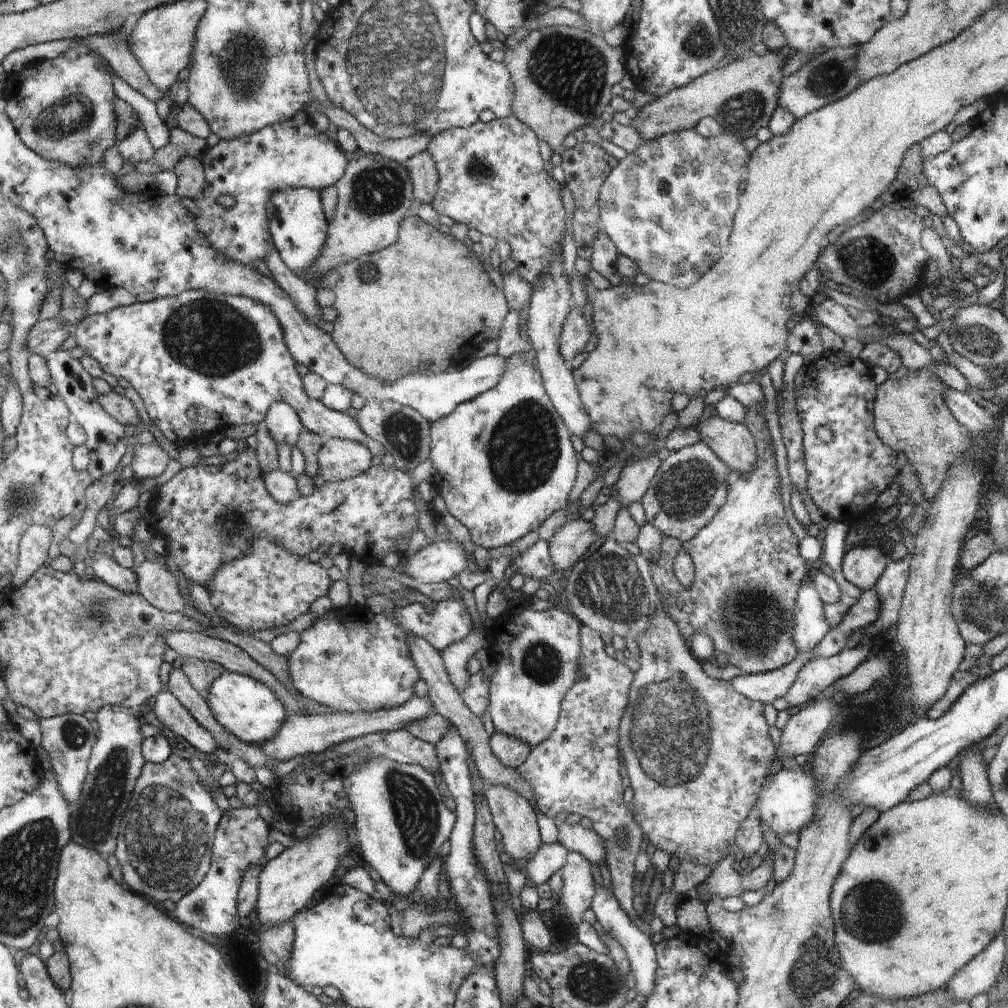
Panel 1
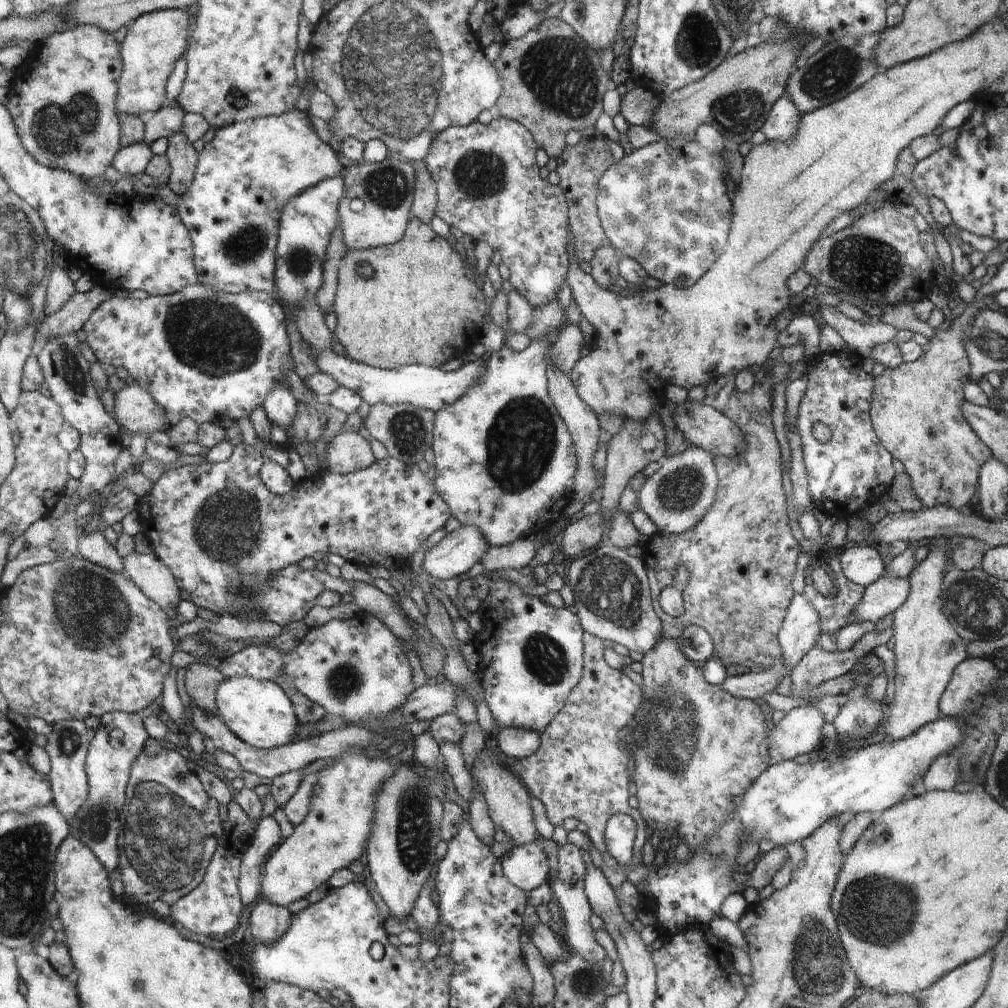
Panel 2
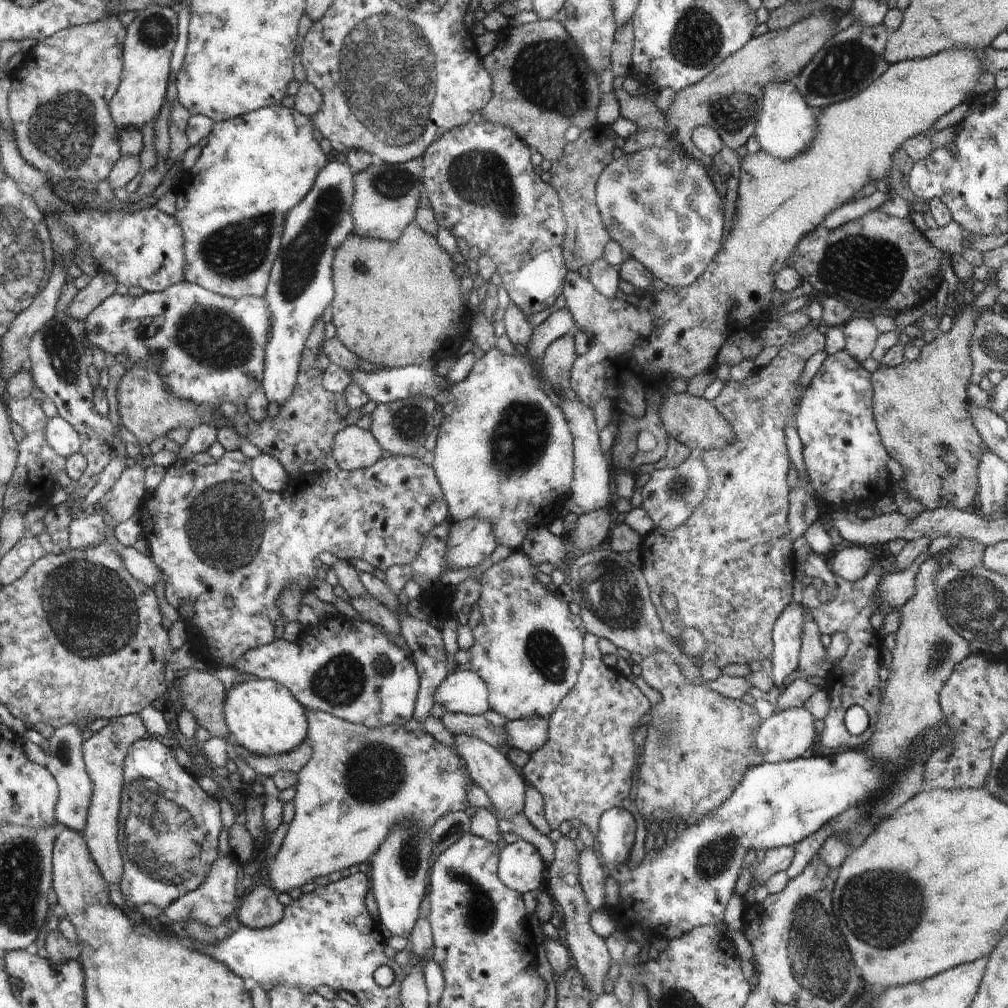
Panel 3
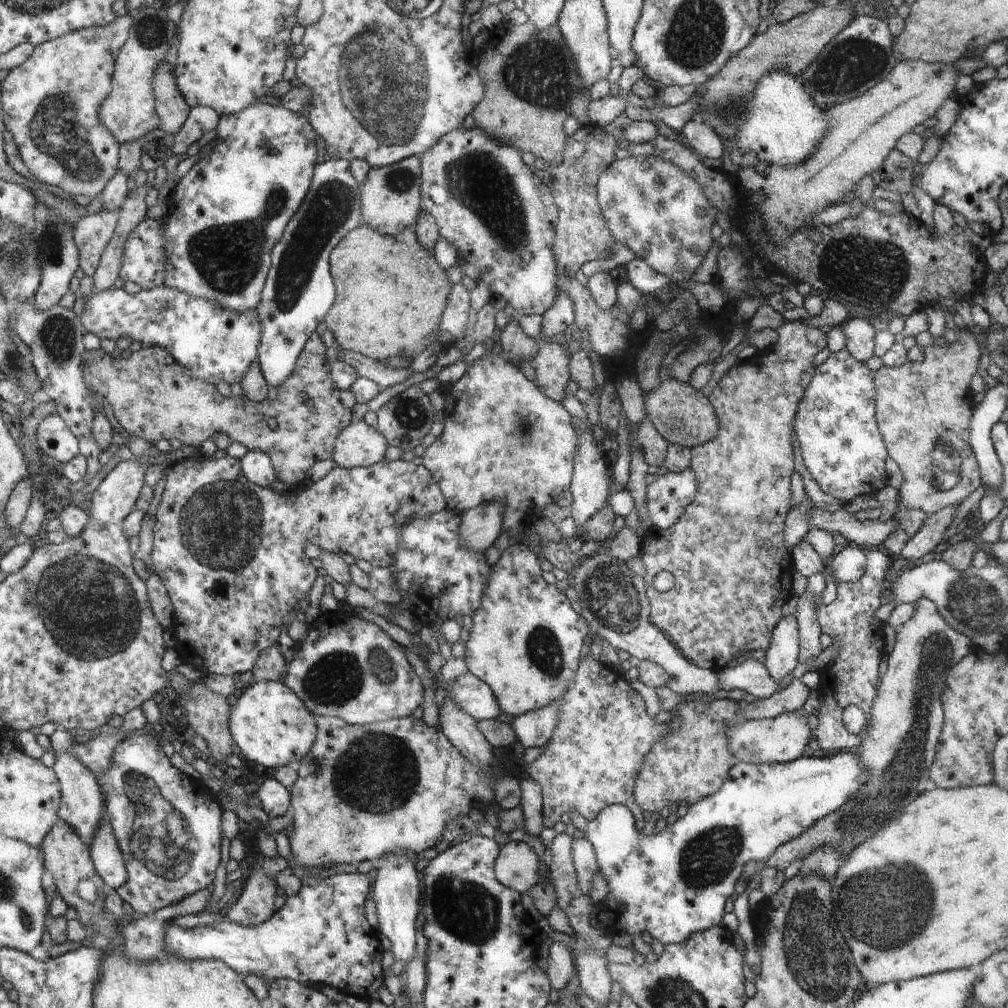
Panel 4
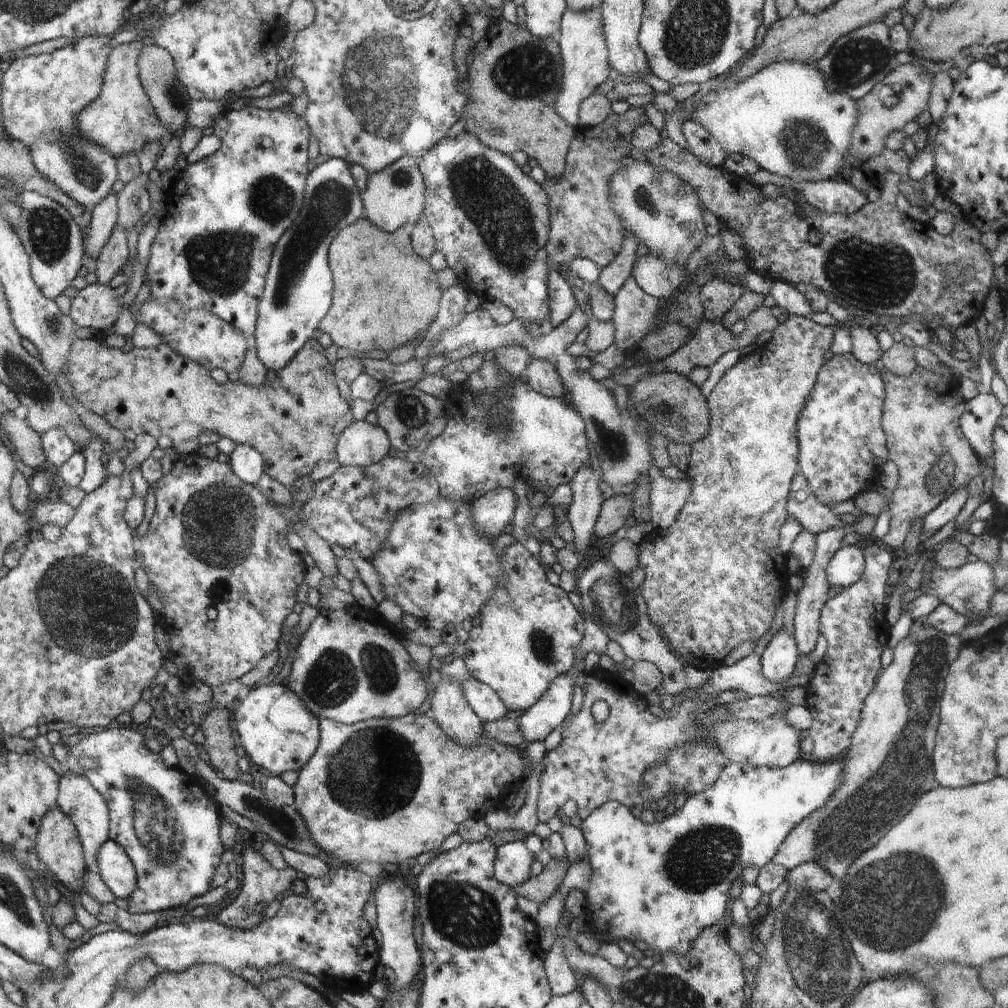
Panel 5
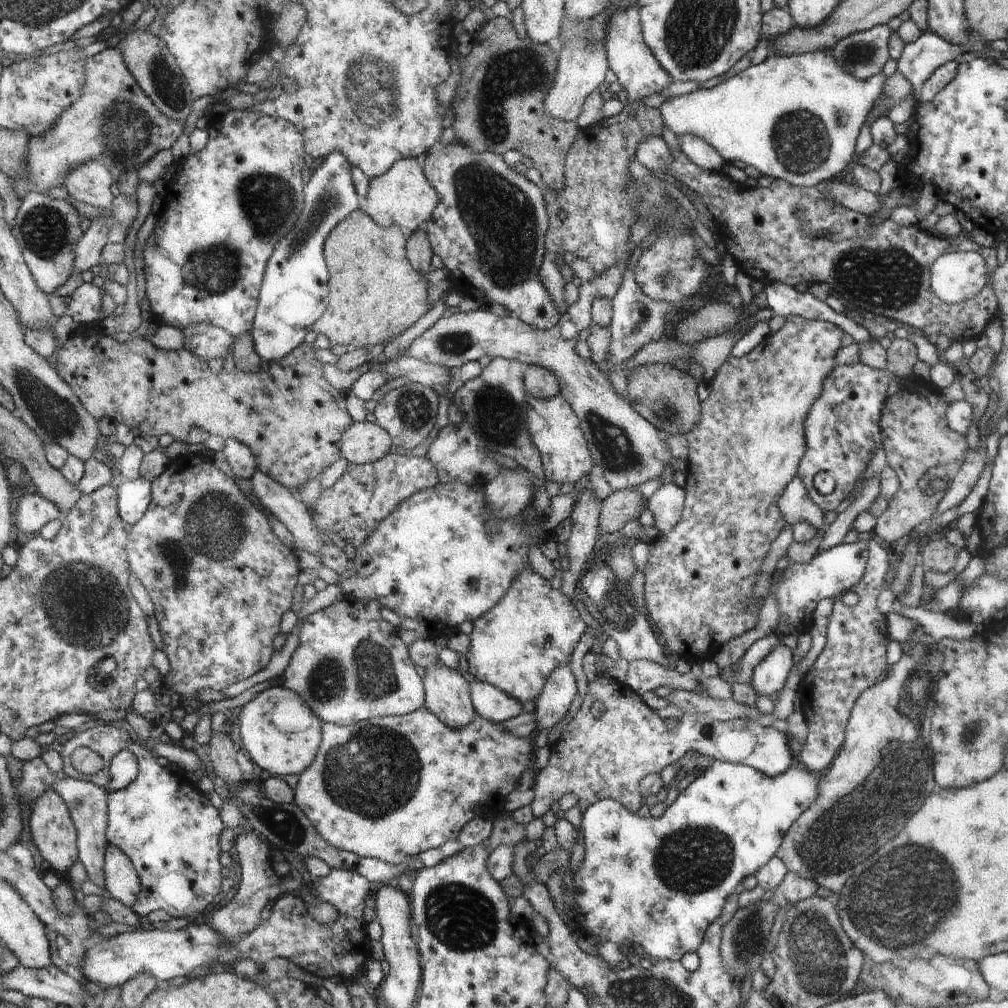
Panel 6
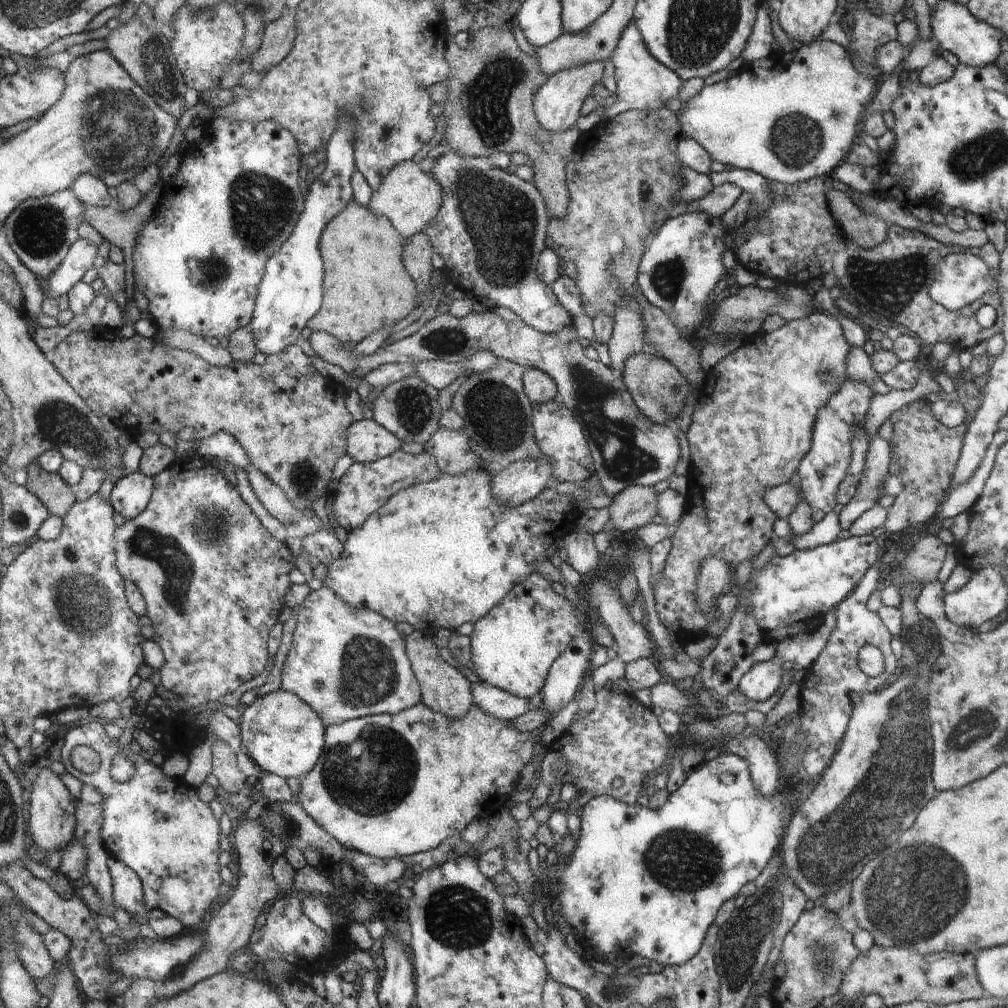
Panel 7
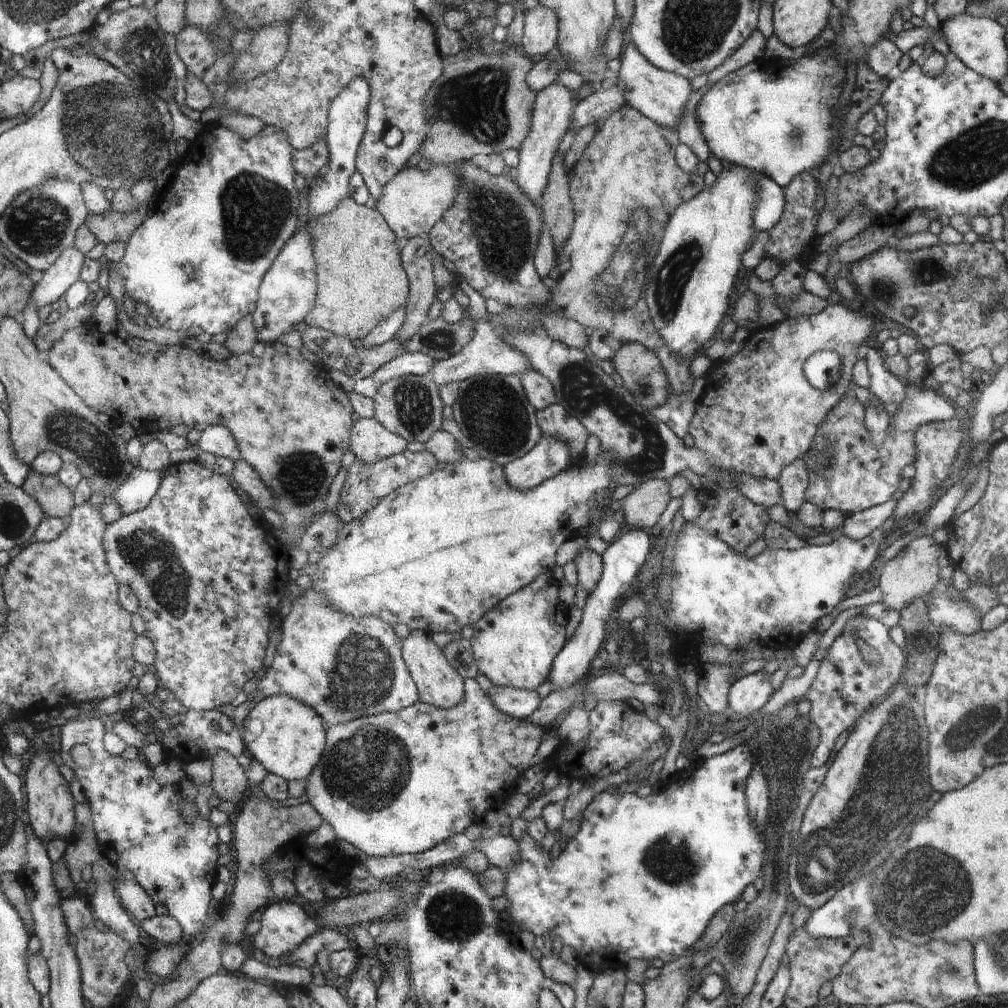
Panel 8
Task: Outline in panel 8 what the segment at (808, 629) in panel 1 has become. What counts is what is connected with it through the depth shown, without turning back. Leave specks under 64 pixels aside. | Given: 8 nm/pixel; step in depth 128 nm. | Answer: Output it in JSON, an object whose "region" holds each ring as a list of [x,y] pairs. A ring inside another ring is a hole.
{"region":[[[758,671],[737,678],[727,697],[735,714],[750,716],[763,712],[770,696],[773,696],[770,676],[764,671]]]}

